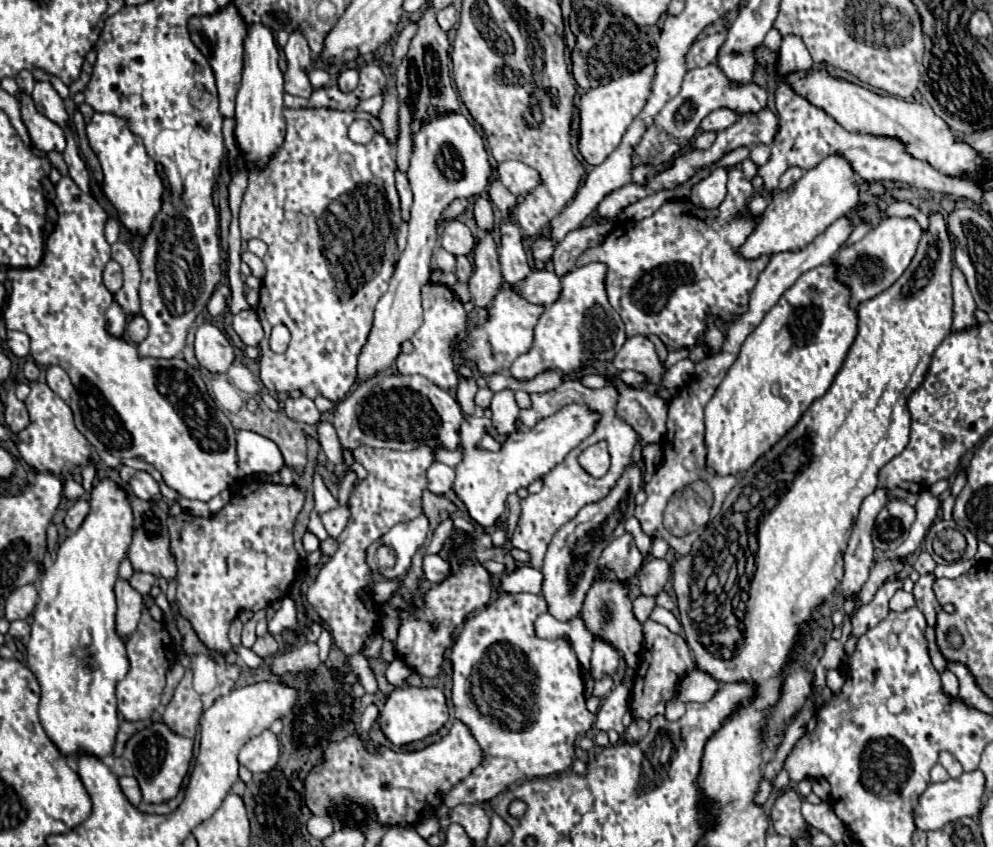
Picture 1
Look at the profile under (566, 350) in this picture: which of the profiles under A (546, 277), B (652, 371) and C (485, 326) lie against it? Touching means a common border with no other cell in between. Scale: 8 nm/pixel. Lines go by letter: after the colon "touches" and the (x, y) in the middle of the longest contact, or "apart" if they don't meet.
A: touches (558, 295)
B: touches (618, 350)
C: touches (532, 343)

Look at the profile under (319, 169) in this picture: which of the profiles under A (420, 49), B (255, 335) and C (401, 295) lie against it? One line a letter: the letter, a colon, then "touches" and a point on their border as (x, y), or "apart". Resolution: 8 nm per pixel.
A: touches (394, 157)
B: touches (261, 325)
C: touches (373, 318)

